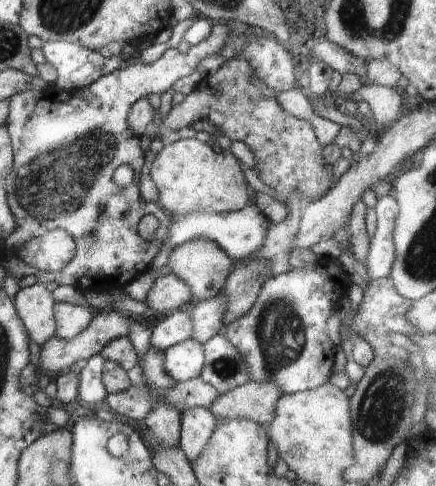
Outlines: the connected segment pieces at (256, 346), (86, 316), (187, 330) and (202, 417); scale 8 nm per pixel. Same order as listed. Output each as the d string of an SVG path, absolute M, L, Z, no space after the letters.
M320 259L313 268L291 269L288 273L269 277L263 284L253 308L242 319L224 328L224 336L244 360L251 381L275 383L282 394L316 389L326 385L335 366L337 348L327 332L327 321L340 307L352 288L350 276L338 259Z
M60 303L56 305L56 336L65 340L74 339L89 327L92 314L88 307Z
M181 309L163 322L154 323L151 330L149 345L156 351L164 353L168 348L191 339L192 320L189 309Z
M195 407L181 414L179 448L192 464L206 449L219 421L203 407Z

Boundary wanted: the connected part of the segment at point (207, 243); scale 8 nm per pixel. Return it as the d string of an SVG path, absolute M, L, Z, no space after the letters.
M195 239L170 251L167 266L170 273L186 284L193 301L200 302L215 298L222 292L229 276L232 258L228 257L212 240Z

